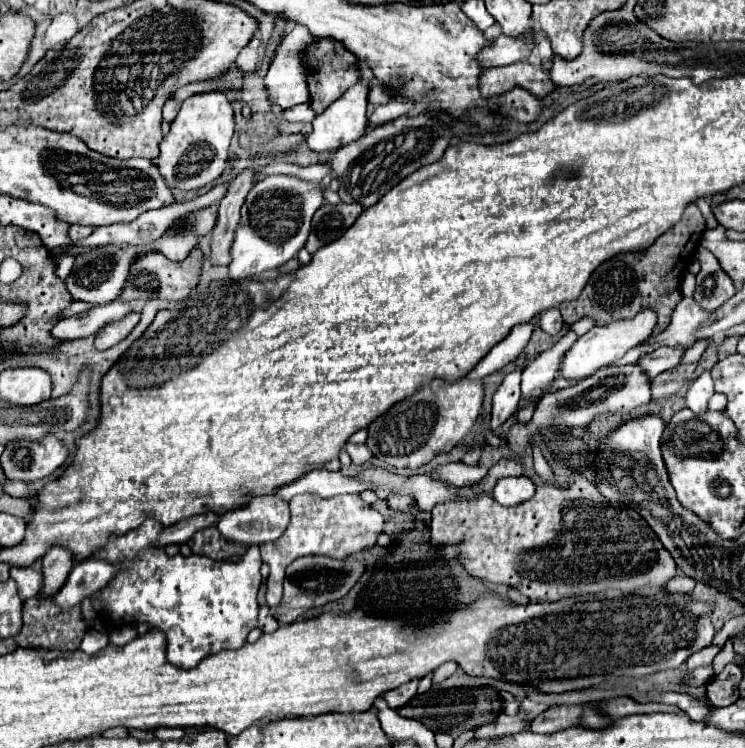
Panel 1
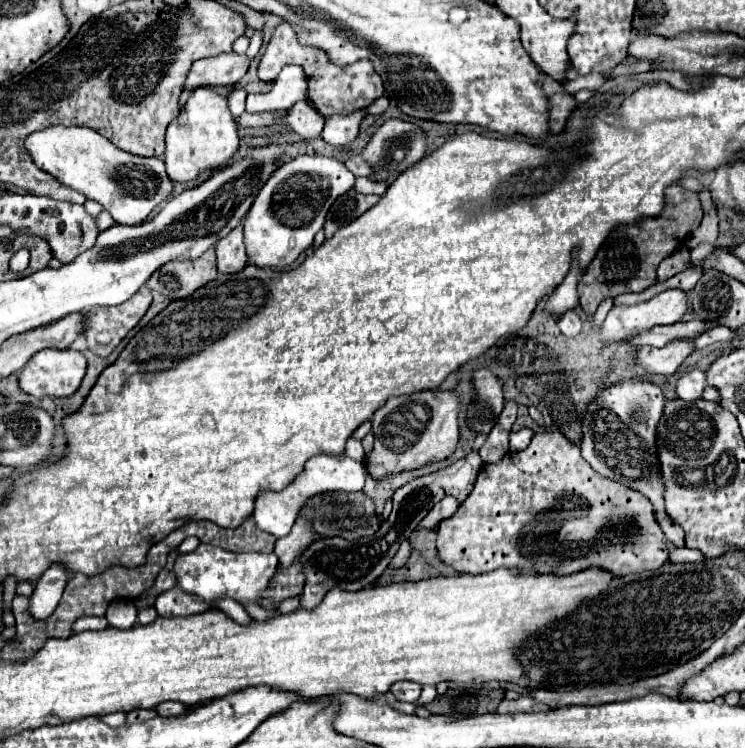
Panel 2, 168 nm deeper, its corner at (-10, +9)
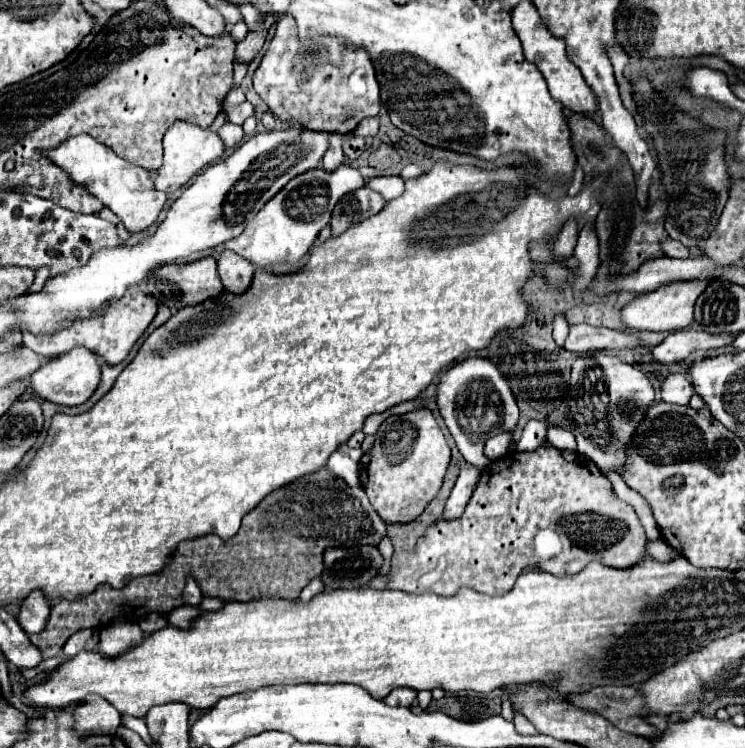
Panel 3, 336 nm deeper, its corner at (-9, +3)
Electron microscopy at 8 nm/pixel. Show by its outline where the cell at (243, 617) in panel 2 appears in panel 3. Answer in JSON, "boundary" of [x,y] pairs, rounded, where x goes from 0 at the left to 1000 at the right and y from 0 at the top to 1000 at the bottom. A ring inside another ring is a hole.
{"boundary":[[[254,773],[254,775],[251,775],[251,783],[248,783],[248,807],[264,810],[270,802],[272,802],[272,797],[270,797],[267,783],[259,778],[259,773]]]}

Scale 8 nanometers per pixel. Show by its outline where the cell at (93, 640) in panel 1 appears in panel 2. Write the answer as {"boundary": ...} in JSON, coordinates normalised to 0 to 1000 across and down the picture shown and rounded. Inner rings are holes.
{"boundary":[[[107,826],[102,834],[99,834],[99,845],[110,845],[110,842],[137,842],[137,840],[145,840],[145,832],[140,826]]]}

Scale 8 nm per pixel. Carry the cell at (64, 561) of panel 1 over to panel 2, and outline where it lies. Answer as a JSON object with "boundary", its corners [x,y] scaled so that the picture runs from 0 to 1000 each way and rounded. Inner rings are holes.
{"boundary":[[[72,751],[48,778],[48,789],[40,797],[40,816],[46,826],[64,826],[70,816],[75,816],[83,791],[94,775],[94,765],[86,759],[83,751]]]}

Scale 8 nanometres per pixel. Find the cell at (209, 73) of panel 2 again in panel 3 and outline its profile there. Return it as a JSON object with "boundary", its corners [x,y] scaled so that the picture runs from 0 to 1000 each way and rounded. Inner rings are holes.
{"boundary":[[[353,19],[353,24],[348,27],[348,32],[345,32],[340,40],[334,40],[334,45],[332,45],[323,56],[318,56],[318,70],[315,70],[315,75],[318,75],[323,83],[334,86],[334,83],[342,78],[342,72],[350,67],[361,37],[364,37],[372,27],[374,27],[374,19],[361,19],[361,21]]]}

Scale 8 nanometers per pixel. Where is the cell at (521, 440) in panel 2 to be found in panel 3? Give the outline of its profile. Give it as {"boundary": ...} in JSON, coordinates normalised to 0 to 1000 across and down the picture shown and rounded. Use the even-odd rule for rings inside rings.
{"boundary":[[[793,473],[774,479],[766,489],[766,516],[756,540],[729,561],[713,561],[699,588],[694,591],[697,604],[715,604],[734,588],[740,567],[766,572],[774,586],[774,604],[804,620],[804,626],[823,623],[834,631],[836,599],[847,591],[852,570],[863,561],[863,551],[877,537],[879,524],[871,505],[847,487],[834,484],[817,473]]]}

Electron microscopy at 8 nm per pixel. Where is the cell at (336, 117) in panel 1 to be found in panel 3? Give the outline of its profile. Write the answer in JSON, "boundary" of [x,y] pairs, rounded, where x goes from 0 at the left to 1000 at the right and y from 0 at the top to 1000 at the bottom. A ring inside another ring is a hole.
{"boundary":[[[444,179],[444,193],[439,206],[434,209],[434,227],[447,230],[455,222],[460,222],[460,201],[458,201],[458,190],[460,190],[460,179]]]}

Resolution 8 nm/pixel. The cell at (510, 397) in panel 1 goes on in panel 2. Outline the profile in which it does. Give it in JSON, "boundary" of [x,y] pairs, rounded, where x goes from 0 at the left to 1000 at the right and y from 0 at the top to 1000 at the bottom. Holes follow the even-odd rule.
{"boundary":[[[682,535],[677,540],[677,548],[668,559],[668,564],[663,567],[660,578],[655,580],[655,588],[652,594],[644,599],[644,612],[647,612],[647,620],[666,620],[677,612],[677,607],[682,604],[682,580],[685,580],[685,572],[693,561],[693,548],[695,548],[695,537],[693,535]]]}

